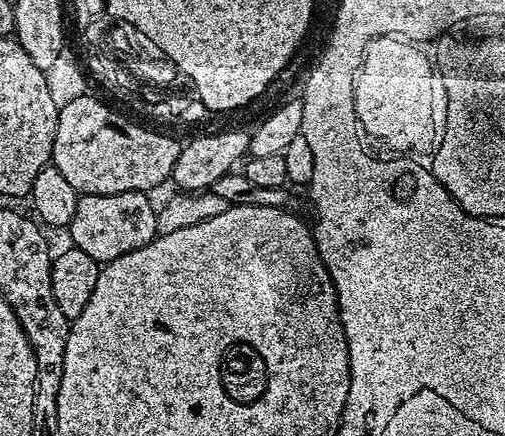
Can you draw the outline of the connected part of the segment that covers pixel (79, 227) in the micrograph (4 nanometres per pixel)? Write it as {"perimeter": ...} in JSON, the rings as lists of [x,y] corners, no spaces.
{"perimeter":[[[144,191],[81,195],[75,205],[75,217],[71,217],[67,228],[67,234],[73,238],[72,246],[87,253],[98,265],[104,265],[147,245],[158,236],[157,207],[149,198]]]}

